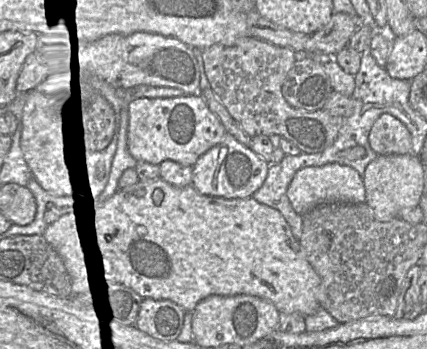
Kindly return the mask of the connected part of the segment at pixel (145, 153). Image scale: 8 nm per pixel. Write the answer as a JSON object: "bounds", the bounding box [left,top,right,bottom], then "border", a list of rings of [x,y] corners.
{"bounds":[127,93,226,167],"border":[[[200,93],[171,98],[135,98],[130,101],[128,110],[127,147],[137,162],[159,165],[164,160],[172,160],[193,167],[199,157],[220,143],[226,134],[225,127]]]}

